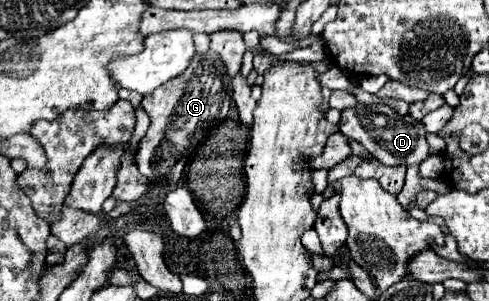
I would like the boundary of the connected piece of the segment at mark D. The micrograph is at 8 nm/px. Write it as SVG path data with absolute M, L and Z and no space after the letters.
M359 103L355 109L345 109L341 113L339 129L343 135L357 139L383 165L411 167L411 165L421 165L425 159L431 157L431 147L425 139L423 123L411 119L409 115L395 115L395 117L387 119L387 123L383 127L379 127L375 123L375 107L371 107L371 105L365 107Z

